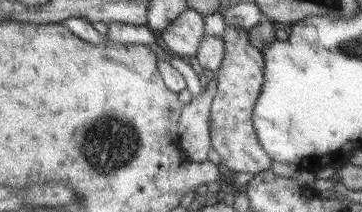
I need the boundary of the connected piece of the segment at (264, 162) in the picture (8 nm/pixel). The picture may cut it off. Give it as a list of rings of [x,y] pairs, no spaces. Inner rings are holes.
[[[225,26],[220,38],[223,40],[224,49],[221,65],[215,72],[216,92],[208,115],[210,145],[219,154],[219,164],[225,165],[227,169],[237,173],[258,174],[259,171],[269,170],[273,162],[259,145],[251,123],[255,100],[263,83],[263,54],[249,43],[247,30],[243,28]]]

